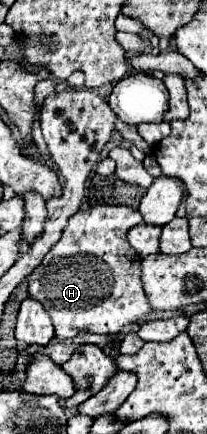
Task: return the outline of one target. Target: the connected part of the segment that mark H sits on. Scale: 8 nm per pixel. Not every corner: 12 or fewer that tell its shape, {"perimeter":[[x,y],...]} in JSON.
{"perimeter":[[94,205],[28,279],[58,339],[120,333],[150,311],[126,233]]}

